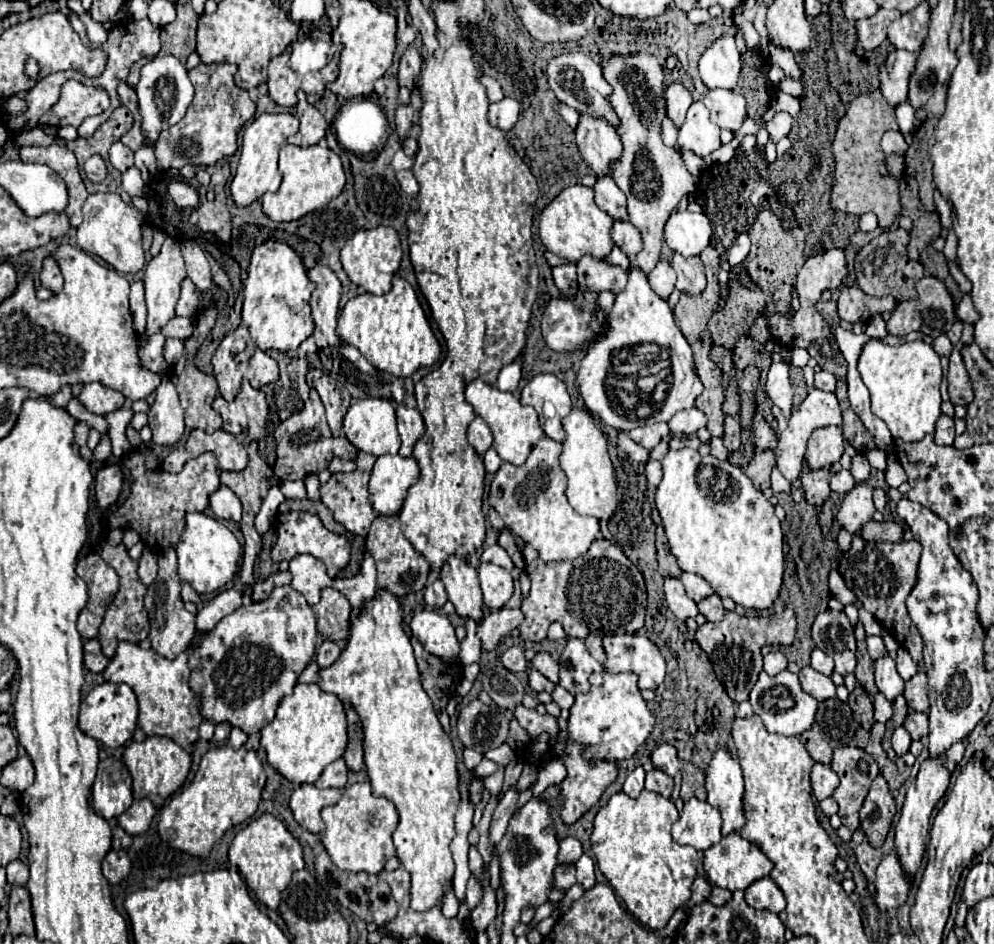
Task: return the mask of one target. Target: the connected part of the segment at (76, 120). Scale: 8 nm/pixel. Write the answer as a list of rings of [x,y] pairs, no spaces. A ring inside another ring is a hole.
[[[67,81],[61,89],[59,101],[47,113],[59,113],[59,121],[51,121],[53,127],[71,125],[78,128],[85,117],[99,115],[107,107],[109,97],[103,89]]]

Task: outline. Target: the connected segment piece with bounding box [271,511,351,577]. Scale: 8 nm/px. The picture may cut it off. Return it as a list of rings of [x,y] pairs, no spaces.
[[[291,511],[291,513],[281,513],[277,517],[277,543],[273,547],[273,561],[279,563],[283,559],[291,561],[297,553],[309,553],[317,559],[321,559],[327,567],[327,575],[335,577],[347,563],[349,563],[349,541],[341,535],[335,535],[333,531],[329,531],[321,519],[313,513],[299,513],[299,511]]]

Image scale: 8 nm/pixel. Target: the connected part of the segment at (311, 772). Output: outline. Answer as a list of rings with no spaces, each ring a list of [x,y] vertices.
[[[299,683],[293,691],[293,695],[283,697],[277,707],[275,719],[261,731],[261,745],[267,751],[267,761],[271,767],[275,767],[285,779],[291,783],[315,783],[321,771],[331,763],[337,761],[345,747],[347,747],[347,719],[343,703],[337,699],[337,695],[325,693],[319,689],[319,685],[305,685]]]

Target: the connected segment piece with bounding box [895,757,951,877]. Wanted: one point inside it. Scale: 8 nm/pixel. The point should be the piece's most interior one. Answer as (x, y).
(912, 831)

